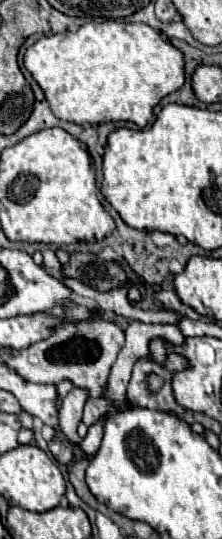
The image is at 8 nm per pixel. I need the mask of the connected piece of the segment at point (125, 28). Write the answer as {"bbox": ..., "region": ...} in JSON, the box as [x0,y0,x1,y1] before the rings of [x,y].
{"bbox":[23,20,185,128],"region":[[[123,20],[87,22],[77,32],[41,36],[33,46],[27,48],[23,62],[37,84],[43,88],[45,98],[57,118],[65,118],[77,124],[125,120],[143,128],[153,118],[153,108],[159,104],[159,100],[185,84],[183,52],[171,46],[171,42],[149,24],[133,24]]]}

